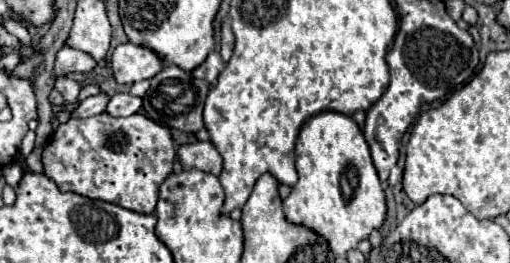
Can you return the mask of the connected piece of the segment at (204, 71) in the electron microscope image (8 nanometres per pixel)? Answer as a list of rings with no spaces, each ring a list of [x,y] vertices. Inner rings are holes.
[[[213,51],[213,53],[209,53],[209,57],[205,59],[205,63],[201,63],[201,65],[193,71],[193,77],[195,77],[195,79],[205,79],[207,83],[215,85],[219,73],[223,71],[223,67],[225,67],[225,63],[223,63],[221,55]]]

